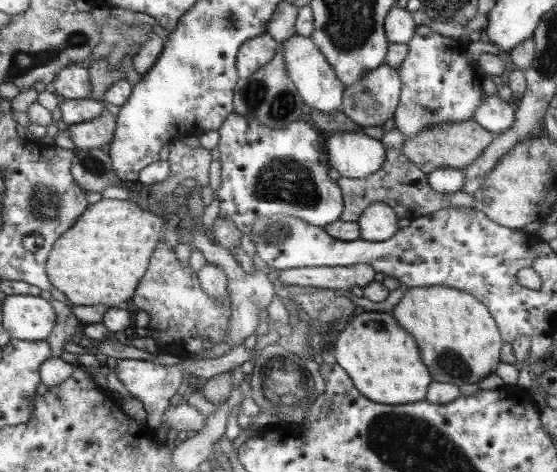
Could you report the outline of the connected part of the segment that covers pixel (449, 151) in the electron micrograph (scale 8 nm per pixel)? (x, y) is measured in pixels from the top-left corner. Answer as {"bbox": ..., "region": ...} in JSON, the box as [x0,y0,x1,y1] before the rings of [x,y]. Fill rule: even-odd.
{"bbox":[400,119,494,175],"region":[[[472,119],[459,123],[436,123],[435,126],[416,132],[413,137],[405,138],[400,152],[425,175],[434,171],[435,168],[463,170],[483,154],[484,148],[487,148],[492,139],[494,134],[488,132],[482,125],[476,124]]]}

